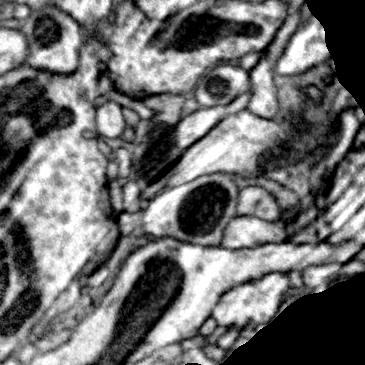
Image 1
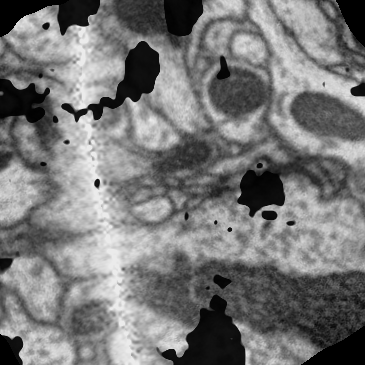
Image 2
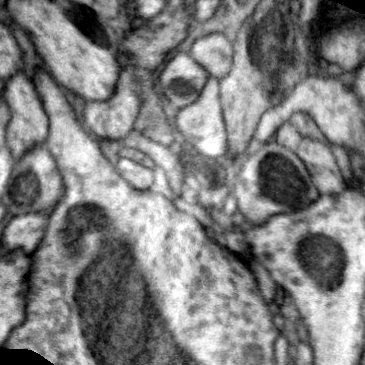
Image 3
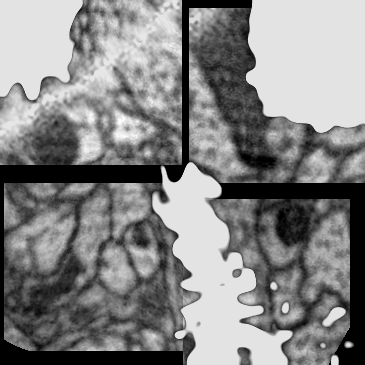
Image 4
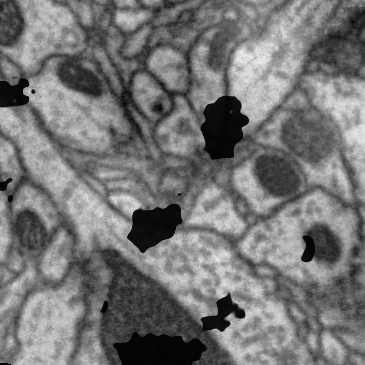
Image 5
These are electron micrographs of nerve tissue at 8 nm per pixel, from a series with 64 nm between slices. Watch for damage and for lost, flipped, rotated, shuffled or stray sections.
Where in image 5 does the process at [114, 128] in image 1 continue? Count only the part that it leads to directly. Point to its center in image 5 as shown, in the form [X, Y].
[128, 203]

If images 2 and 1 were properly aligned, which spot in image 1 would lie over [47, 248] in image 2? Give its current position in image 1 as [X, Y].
[110, 20]

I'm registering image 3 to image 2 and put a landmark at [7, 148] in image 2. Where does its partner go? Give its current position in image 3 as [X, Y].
[104, 29]

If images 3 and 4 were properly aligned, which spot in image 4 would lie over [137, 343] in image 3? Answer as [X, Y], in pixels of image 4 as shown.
[228, 33]

